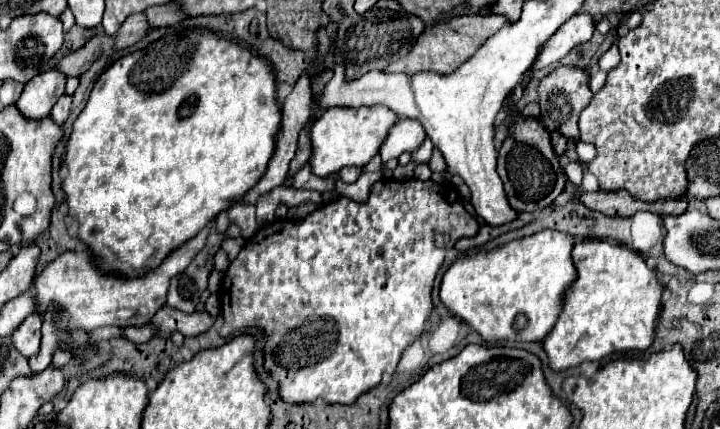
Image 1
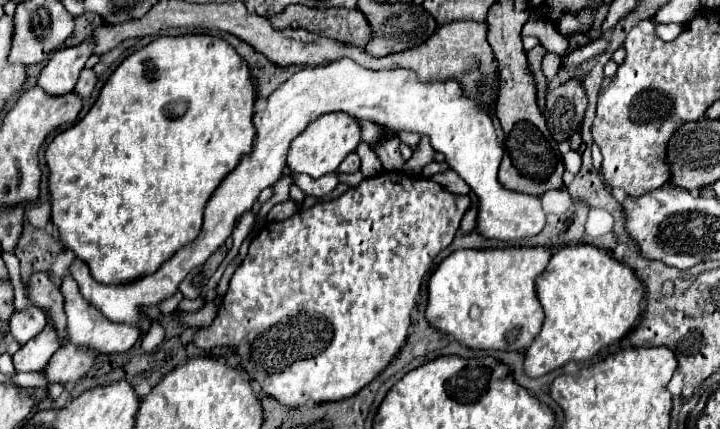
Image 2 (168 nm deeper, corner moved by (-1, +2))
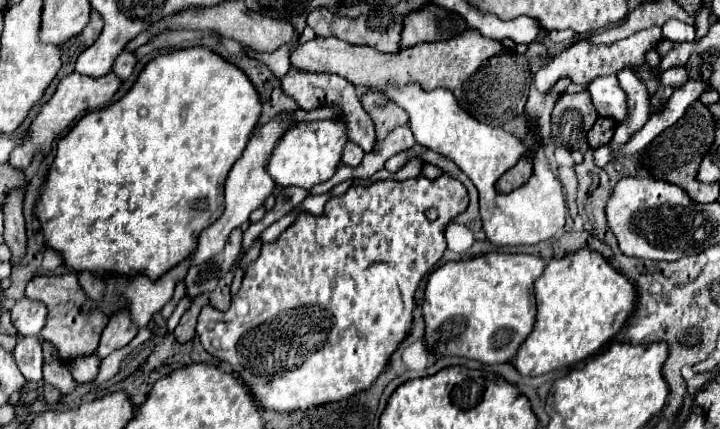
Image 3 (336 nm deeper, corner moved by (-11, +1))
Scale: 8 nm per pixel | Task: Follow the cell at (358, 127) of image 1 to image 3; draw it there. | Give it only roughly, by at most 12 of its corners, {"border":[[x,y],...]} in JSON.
{"border":[[306,121],[268,161],[278,185],[310,189],[342,163],[348,127]]}

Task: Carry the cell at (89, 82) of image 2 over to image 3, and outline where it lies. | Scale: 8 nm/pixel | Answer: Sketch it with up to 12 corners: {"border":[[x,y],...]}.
{"border":[[126,49],[116,57],[112,73],[126,79],[132,73],[136,59]]}

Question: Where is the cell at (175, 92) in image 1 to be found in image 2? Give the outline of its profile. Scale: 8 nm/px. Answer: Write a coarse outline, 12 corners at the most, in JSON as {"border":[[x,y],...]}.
{"border":[[156,38],[46,148],[60,244],[102,284],[200,234],[256,88]]}

